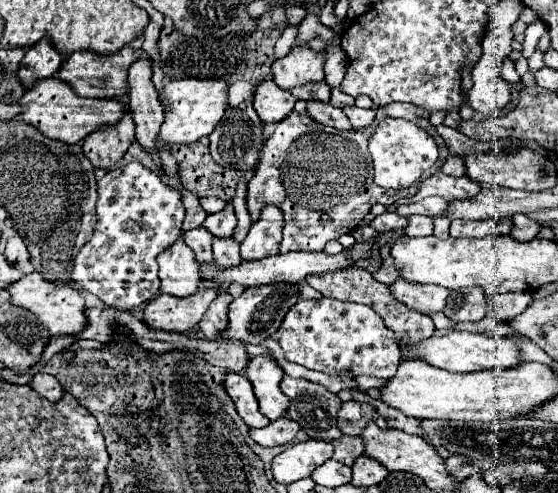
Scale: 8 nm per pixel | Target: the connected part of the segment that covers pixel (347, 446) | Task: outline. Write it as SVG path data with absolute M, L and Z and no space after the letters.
M342 435L340 439L332 441L332 445L334 445L332 459L340 461L344 465L352 465L356 461L356 457L360 457L364 453L364 443L362 443L360 437Z

